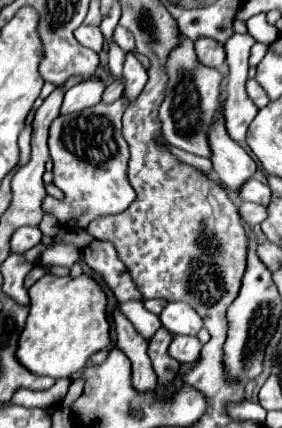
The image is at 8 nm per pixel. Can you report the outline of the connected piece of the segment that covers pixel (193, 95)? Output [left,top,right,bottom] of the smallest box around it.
[159,35,223,157]

